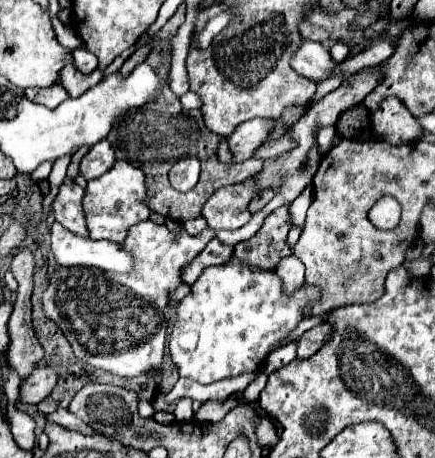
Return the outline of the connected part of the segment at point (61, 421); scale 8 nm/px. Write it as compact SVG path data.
M58 408L56 412L48 414L46 418L48 418L48 422L56 422L58 426L64 426L68 430L76 430L80 434L94 434L94 430L88 424L84 424L80 418L76 418L72 412L68 412L64 408Z

